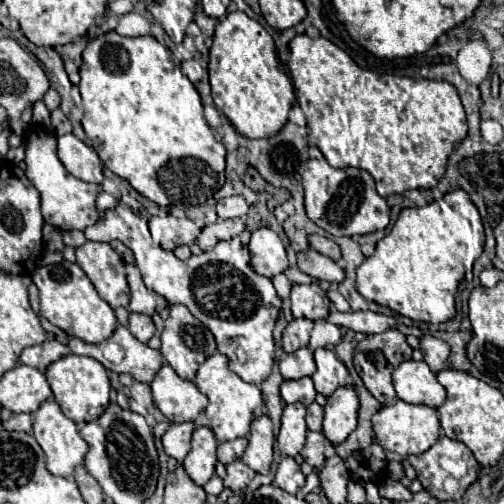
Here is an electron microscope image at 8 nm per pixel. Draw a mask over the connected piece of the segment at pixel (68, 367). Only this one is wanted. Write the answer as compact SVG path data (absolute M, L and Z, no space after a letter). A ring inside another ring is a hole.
M68 354L68 356L56 360L54 364L50 364L46 370L46 376L48 376L48 384L54 392L56 402L60 404L62 412L74 422L94 422L104 414L104 410L110 404L108 370L94 358Z

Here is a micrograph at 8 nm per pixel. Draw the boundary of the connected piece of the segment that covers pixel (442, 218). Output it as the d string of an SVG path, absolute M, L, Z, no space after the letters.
M456 190L446 194L442 200L434 200L422 208L404 208L390 234L376 244L374 254L368 256L356 270L356 288L366 300L388 306L390 310L402 316L408 316L418 322L442 324L454 318L454 294L460 281L467 278L466 272L472 273L475 261L482 254L482 248L484 228L480 214L476 206L470 202L468 194L464 190Z

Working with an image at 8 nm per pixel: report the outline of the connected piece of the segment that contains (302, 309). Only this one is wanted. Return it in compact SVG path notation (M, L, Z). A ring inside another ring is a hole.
M316 282L294 284L290 302L292 302L294 318L304 316L304 318L316 322L316 320L326 320L326 316L330 312L330 300L328 300L326 292Z

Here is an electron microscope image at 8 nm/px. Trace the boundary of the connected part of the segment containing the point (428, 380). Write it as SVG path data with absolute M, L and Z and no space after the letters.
M408 360L400 364L394 374L394 388L400 400L408 404L424 404L430 408L438 408L446 400L446 390L438 384L436 374L428 368L426 362Z

